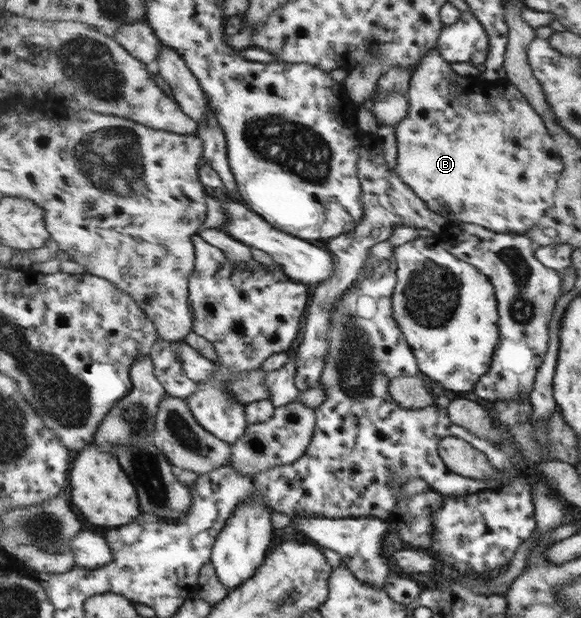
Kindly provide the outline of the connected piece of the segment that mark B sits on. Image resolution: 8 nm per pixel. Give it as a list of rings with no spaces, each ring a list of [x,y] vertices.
[[[435,48],[426,57],[422,57],[422,62],[418,70],[413,74],[415,78],[414,88],[410,91],[410,109],[408,116],[400,123],[395,125],[396,135],[398,140],[399,160],[396,171],[402,177],[402,181],[406,185],[410,185],[426,203],[429,208],[444,216],[448,223],[464,222],[468,224],[481,225],[486,229],[494,230],[496,233],[514,233],[524,234],[528,229],[532,229],[542,221],[542,217],[546,215],[546,211],[550,207],[554,207],[554,191],[558,189],[559,180],[561,179],[564,169],[564,161],[561,156],[557,142],[549,134],[549,129],[546,127],[545,121],[534,110],[519,87],[506,80],[491,82],[485,79],[481,74],[477,78],[462,77],[458,75],[452,67],[450,62],[442,58],[439,50]]]

